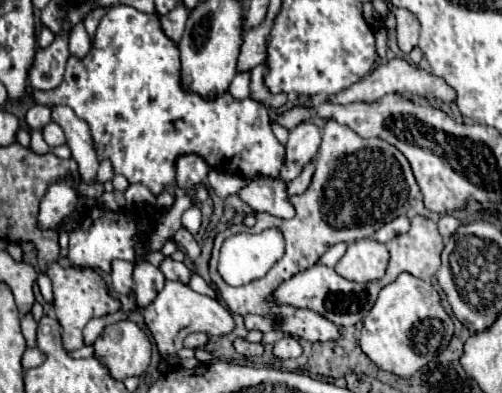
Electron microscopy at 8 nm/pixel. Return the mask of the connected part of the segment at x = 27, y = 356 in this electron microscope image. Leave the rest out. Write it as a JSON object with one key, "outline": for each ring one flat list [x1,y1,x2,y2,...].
{"outline":[[34,347,34,349,26,349,26,353,24,353,24,357,22,357,22,367,24,367,24,369,38,367,38,365,42,363,42,359,44,359,44,355,42,355,42,351,38,351,36,347]]}

